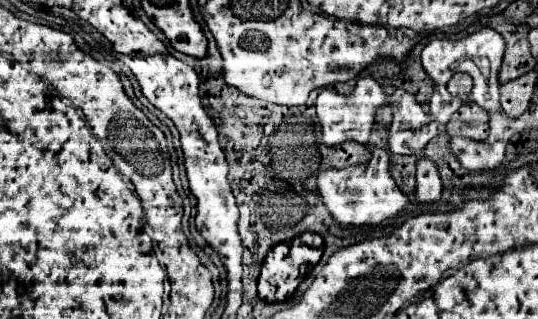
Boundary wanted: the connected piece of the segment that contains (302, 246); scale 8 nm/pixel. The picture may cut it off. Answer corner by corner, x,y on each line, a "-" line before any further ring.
302,233
290,241
278,243
268,251
268,257
262,263
262,271
258,277
258,295
268,303
286,301
292,297
296,287
304,281
304,277
312,271
312,267
320,261
324,251
324,241
316,233

